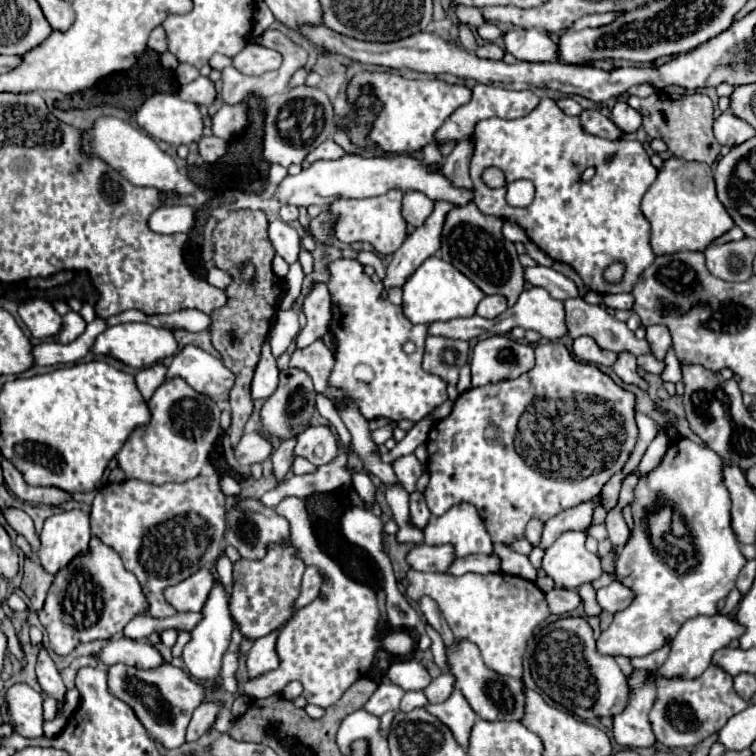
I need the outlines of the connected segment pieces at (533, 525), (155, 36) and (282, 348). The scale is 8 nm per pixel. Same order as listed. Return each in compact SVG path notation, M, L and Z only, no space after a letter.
M532 520L526 528L526 538L530 540L532 546L538 546L540 544L540 530L542 530L542 524L538 520Z
M162 26L152 30L150 40L148 40L148 48L154 50L154 52L166 52L166 34L164 34Z
M294 308L292 310L286 310L286 312L280 310L276 314L276 318L274 318L274 322L272 322L272 336L270 336L272 354L276 358L280 358L288 350L288 342L294 338L292 330L300 330Z

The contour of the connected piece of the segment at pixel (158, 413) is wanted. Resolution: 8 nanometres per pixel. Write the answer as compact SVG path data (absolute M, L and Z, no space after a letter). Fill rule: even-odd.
M172 378L172 380L162 382L156 388L156 392L152 394L148 406L152 412L152 420L146 428L136 430L130 436L130 440L124 444L124 448L116 456L118 466L126 472L126 478L144 480L150 484L164 484L168 480L196 478L200 474L200 470L208 464L210 452L212 452L214 442L218 440L218 434L220 434L220 406L216 402L212 402L212 398L192 390L192 386L188 386L182 378Z

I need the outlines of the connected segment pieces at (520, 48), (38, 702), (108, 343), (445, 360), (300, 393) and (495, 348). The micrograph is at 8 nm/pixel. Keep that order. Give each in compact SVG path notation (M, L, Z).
M512 30L504 34L506 50L520 62L554 62L556 44L542 30Z
M14 684L8 694L8 714L18 734L24 738L40 738L44 734L44 716L42 716L42 692L26 686Z
M130 322L130 324L110 326L108 330L104 330L96 338L96 342L92 346L94 354L116 358L122 364L126 364L130 368L138 368L138 370L146 368L146 366L152 366L156 362L162 362L168 356L174 356L176 350L178 350L178 342L176 342L176 338L174 338L174 334L170 330L156 328L152 324L146 324L146 322Z
M442 336L426 338L426 354L424 354L424 370L440 376L446 384L456 386L460 366L468 362L470 346L462 340L450 340Z
M290 368L288 376L280 376L280 384L278 384L276 392L266 400L266 404L260 412L262 428L264 428L264 432L268 432L268 436L280 438L280 440L296 436L310 424L314 406L316 406L316 392L312 386L312 378L308 378L308 374L304 374L304 370Z
M502 334L488 336L472 348L472 386L518 378L534 366L534 346Z

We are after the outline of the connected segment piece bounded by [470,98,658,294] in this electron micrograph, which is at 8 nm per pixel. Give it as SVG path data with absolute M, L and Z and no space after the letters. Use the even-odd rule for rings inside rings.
M542 98L540 104L530 114L516 120L502 120L502 118L480 120L474 128L472 142L474 142L474 154L470 162L470 178L476 190L474 204L484 214L494 214L522 226L528 238L542 252L546 252L556 262L570 264L580 274L584 284L590 286L594 292L598 294L630 292L640 272L654 262L656 256L650 248L650 224L640 212L640 200L656 180L658 170L652 166L650 156L646 154L640 142L628 138L620 138L614 142L606 138L596 138L592 134L584 134L584 130L580 130L580 118L564 114L552 98ZM490 166L496 166L504 172L506 184L520 178L530 180L536 188L532 204L526 208L514 208L506 202L506 186L502 188L486 186L480 176ZM588 166L594 166L596 174L592 180L580 182L580 174ZM614 262L622 262L626 266L626 272L618 284L610 284L604 278L604 270Z

